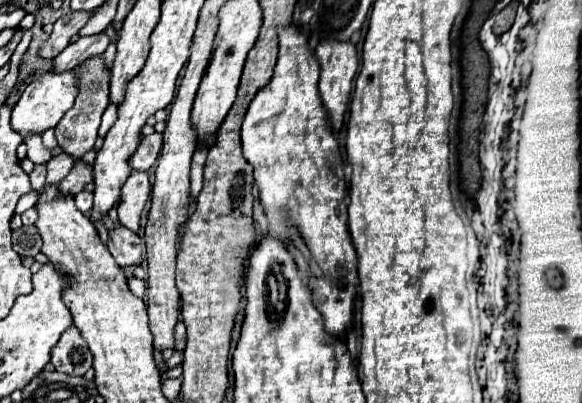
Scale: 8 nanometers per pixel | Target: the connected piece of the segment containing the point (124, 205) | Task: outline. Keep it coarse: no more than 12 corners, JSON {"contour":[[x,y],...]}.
{"contour":[[131,170],[119,196],[119,222],[139,230],[151,196],[149,174]]}

